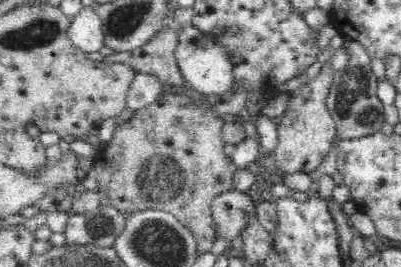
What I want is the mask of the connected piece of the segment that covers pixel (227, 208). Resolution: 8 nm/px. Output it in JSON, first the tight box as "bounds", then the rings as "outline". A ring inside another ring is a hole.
{"bounds":[212,189,257,242],"outline":[[[234,189],[221,193],[219,196],[212,203],[213,222],[215,223],[217,233],[221,233],[222,237],[225,237],[230,242],[242,235],[247,223],[252,218],[256,218],[257,220],[257,203],[255,203],[255,199],[250,197],[247,192]]]}

